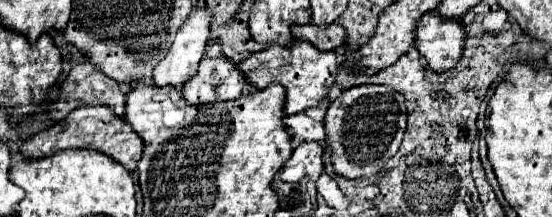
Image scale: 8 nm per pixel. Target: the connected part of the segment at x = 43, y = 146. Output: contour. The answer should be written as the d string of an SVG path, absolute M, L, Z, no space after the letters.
M79 106L77 110L71 110L67 118L55 122L51 128L31 136L23 146L21 152L27 158L43 158L51 156L65 148L91 148L99 150L113 160L117 160L125 170L133 172L137 168L137 162L143 154L143 142L139 134L125 122L123 118L117 118L117 114L107 106Z

